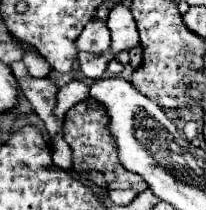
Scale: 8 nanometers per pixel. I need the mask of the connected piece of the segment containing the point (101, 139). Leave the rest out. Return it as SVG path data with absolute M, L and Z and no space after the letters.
M82 100L78 104L74 104L68 112L66 112L66 120L64 120L64 140L68 142L68 146L72 148L72 170L84 178L88 178L90 182L94 182L100 188L106 190L118 190L118 188L132 188L134 192L142 192L148 188L148 184L134 172L128 172L120 160L118 160L118 148L116 148L116 140L112 138L108 124L110 118L104 112L106 108L102 104L98 104L96 100Z

